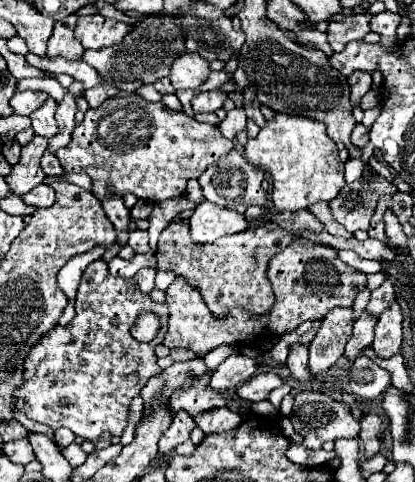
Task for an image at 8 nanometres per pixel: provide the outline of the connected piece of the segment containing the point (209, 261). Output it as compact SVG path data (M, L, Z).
M171 222L159 236L157 242L157 270L169 270L177 276L183 276L187 284L193 284L201 290L201 296L205 298L205 304L209 312L215 318L225 318L229 308L243 308L251 316L267 316L273 308L275 296L267 278L267 264L269 260L283 252L291 242L297 238L307 238L315 244L323 244L335 250L353 250L363 258L385 258L393 260L397 254L389 248L383 248L383 242L377 242L373 238L367 238L365 242L359 242L355 238L339 238L331 236L325 230L323 232L285 232L273 222L265 222L257 228L249 228L239 234L227 236L225 244L195 244L189 236L189 224L187 222Z

